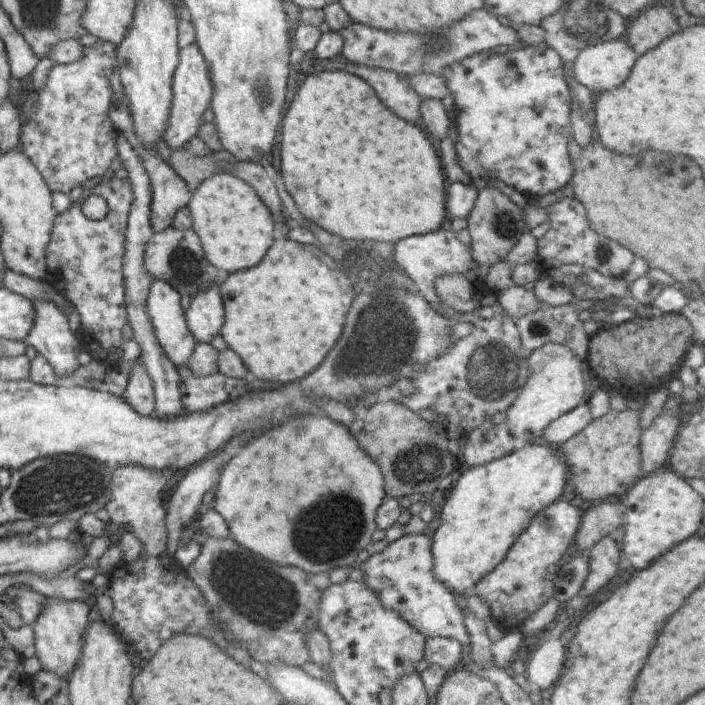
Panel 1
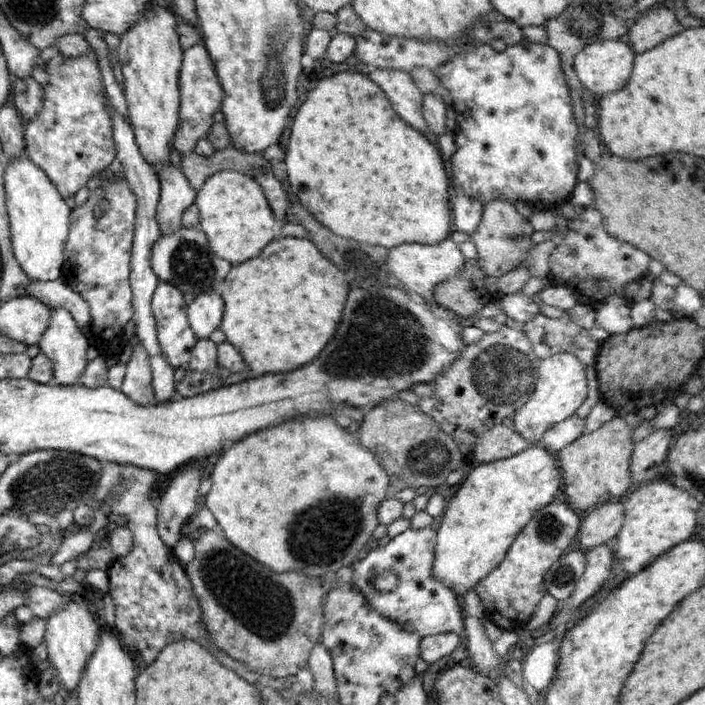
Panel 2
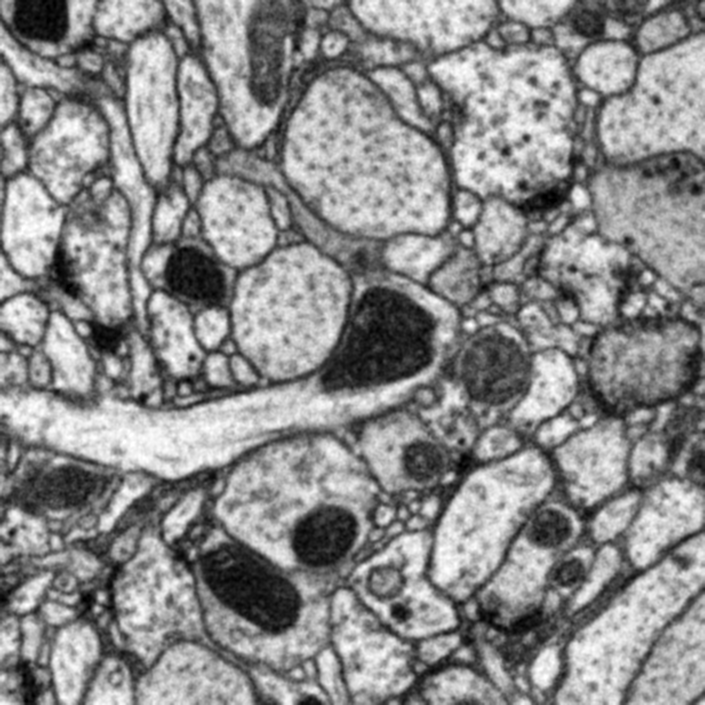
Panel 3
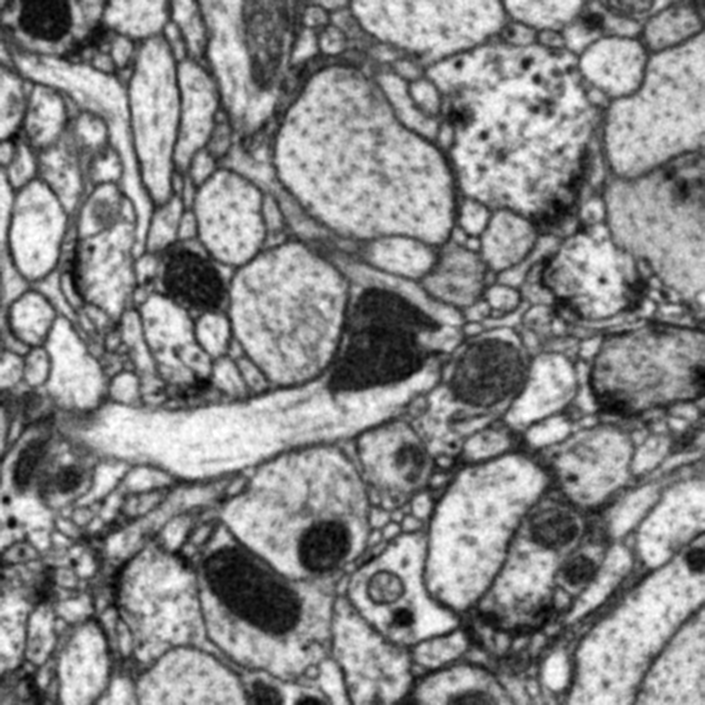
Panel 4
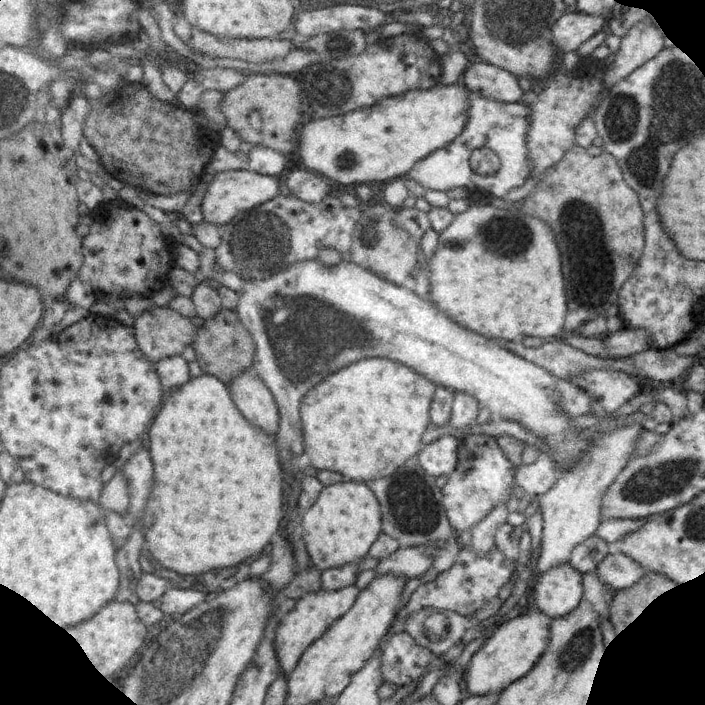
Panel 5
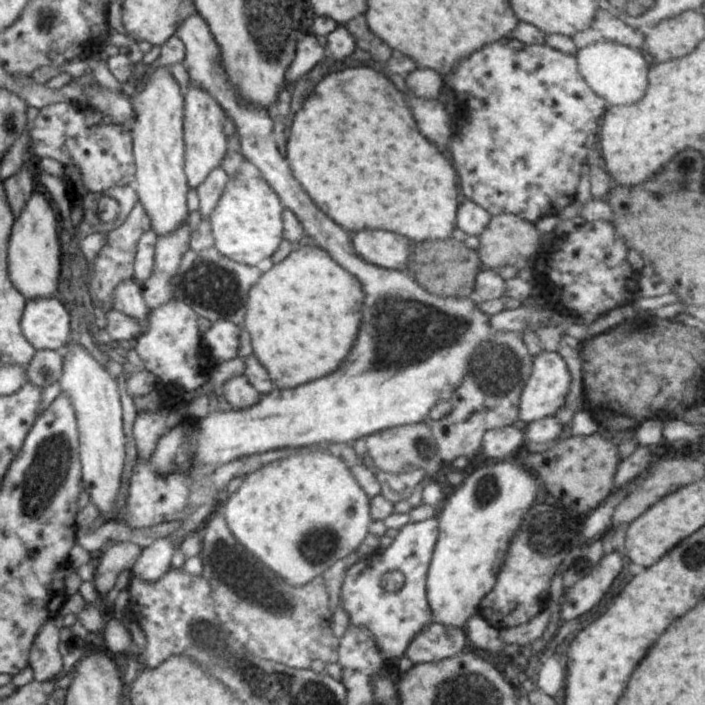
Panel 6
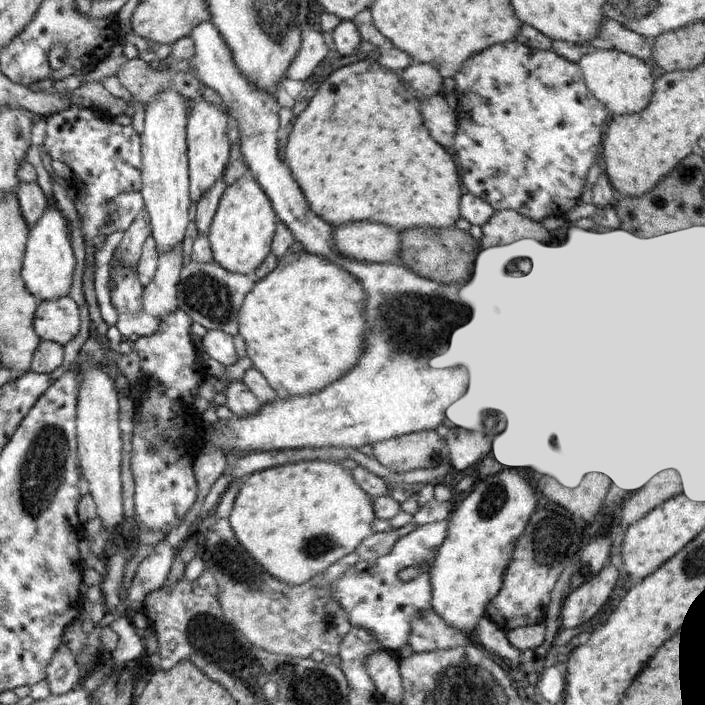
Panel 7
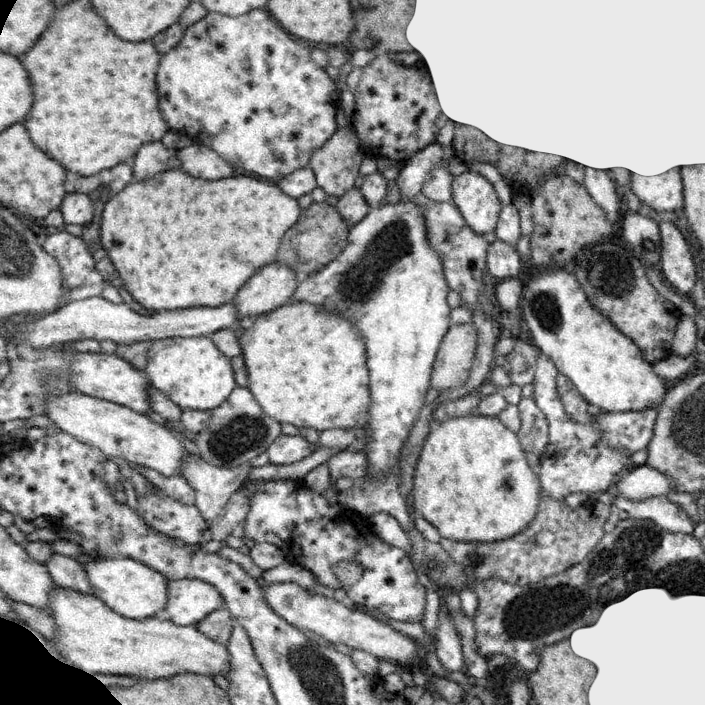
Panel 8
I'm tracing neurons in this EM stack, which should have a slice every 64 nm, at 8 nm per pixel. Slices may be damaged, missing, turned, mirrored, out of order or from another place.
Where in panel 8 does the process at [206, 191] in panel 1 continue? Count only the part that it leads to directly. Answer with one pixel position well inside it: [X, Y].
[195, 373]

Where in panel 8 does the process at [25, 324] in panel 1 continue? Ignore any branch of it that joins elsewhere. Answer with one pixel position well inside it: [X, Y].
[188, 602]

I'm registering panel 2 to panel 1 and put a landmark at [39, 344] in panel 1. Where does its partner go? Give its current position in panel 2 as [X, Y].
[43, 344]

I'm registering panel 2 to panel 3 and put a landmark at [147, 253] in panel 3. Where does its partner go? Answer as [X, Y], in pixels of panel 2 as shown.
[153, 250]

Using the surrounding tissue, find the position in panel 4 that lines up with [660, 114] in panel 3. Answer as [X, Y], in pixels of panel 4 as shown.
[666, 112]

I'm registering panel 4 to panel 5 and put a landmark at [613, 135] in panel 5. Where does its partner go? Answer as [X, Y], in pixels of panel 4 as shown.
[310, 695]

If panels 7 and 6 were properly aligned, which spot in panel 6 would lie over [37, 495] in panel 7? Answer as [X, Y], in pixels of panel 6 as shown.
[40, 502]

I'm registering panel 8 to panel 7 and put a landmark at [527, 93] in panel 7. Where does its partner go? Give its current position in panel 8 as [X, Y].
[209, 73]

